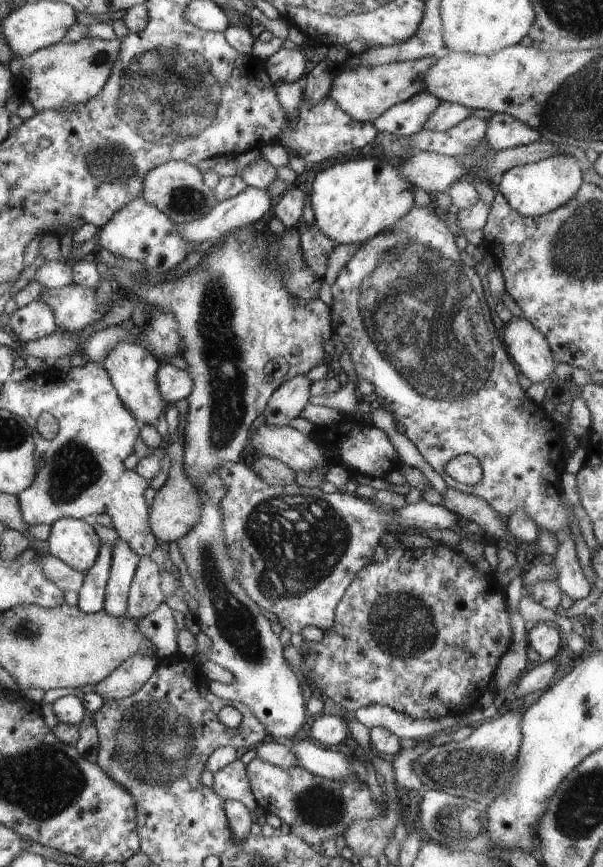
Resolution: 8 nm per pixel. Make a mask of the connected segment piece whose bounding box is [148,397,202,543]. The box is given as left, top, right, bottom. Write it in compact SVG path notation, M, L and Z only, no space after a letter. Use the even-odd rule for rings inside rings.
M187 397L174 403L174 407L178 410L180 418L180 426L176 438L165 450L167 452L167 463L169 475L164 485L155 493L152 505L148 507L148 524L152 534L156 536L157 541L166 543L180 540L188 534L188 530L192 528L200 516L202 516L202 502L200 502L200 492L194 488L194 484L190 484L190 480L186 478L183 468L184 459L184 430L186 419L188 417L188 400Z

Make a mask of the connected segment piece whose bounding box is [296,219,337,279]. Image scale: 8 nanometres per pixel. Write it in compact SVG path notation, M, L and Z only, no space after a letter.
M301 219L296 224L296 228L300 235L300 246L304 260L312 272L318 278L323 279L328 268L328 258L337 246L336 242L325 236L316 224L308 225L306 220Z

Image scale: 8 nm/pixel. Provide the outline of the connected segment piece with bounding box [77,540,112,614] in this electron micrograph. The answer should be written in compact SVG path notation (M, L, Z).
M100 540L100 554L94 566L85 573L82 588L78 590L78 608L96 614L105 606L105 590L111 567L112 547Z

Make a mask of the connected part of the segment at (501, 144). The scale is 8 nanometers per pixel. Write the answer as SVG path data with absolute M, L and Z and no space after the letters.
M495 113L487 120L488 128L483 138L488 142L488 146L496 150L526 146L542 140L540 132L513 116Z

